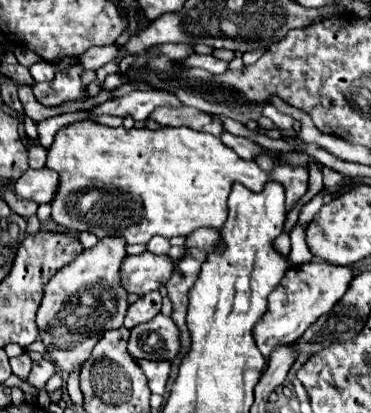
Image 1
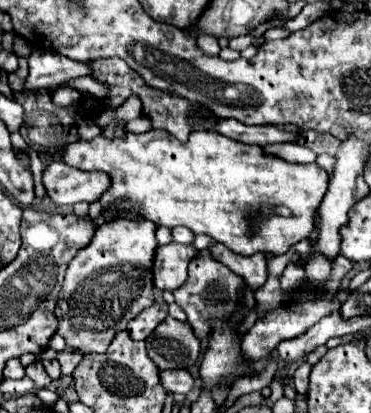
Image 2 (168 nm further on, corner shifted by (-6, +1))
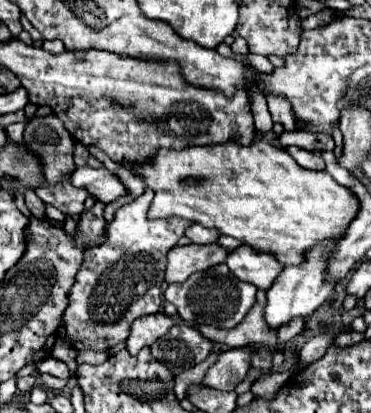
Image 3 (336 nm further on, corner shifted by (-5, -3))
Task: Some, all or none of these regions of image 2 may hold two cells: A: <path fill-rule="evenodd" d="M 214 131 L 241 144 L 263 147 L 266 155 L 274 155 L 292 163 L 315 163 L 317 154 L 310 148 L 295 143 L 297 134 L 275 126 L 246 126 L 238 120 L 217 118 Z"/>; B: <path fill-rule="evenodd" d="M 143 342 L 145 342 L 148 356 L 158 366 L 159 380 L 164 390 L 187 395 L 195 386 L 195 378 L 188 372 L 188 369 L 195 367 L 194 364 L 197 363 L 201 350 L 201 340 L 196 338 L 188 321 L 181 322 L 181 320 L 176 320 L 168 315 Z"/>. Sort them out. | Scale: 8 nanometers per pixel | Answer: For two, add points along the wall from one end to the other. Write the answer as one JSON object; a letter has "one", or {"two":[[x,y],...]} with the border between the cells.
{"A":{"two":[[294,141],[274,142],[262,146]]},"B":{"two":[[187,369],[176,367],[159,371]]}}

